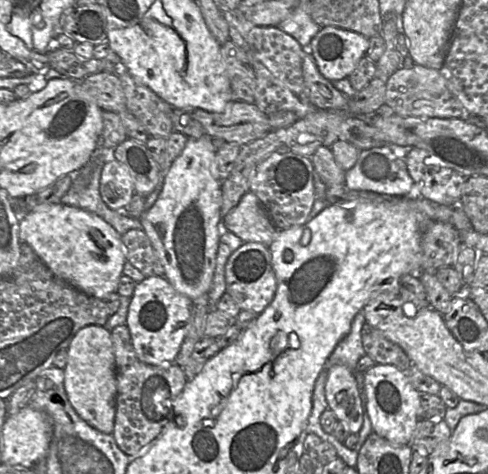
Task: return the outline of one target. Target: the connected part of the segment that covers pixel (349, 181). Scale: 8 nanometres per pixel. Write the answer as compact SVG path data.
M390 146L361 150L354 166L345 171L344 184L351 190L371 191L394 197L415 193L405 155L394 153Z

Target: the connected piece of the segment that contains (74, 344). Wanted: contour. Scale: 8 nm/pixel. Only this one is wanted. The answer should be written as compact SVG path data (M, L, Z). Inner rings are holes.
M88 325L80 329L68 347L68 361L64 375L65 392L76 413L96 430L112 434L117 384L111 332L98 325Z

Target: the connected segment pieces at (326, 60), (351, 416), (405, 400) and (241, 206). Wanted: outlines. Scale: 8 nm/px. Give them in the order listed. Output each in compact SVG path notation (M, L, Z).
M333 26L320 29L309 45L309 52L320 73L329 81L348 78L360 60L367 56L369 39Z
M334 365L328 370L325 397L338 421L345 423L351 434L358 435L363 424L361 400L357 381L346 366Z
M378 364L364 372L367 410L373 431L395 445L411 445L418 422L422 419L420 392L394 365Z
M248 191L222 220L222 230L230 231L244 243L269 246L279 231L255 194Z

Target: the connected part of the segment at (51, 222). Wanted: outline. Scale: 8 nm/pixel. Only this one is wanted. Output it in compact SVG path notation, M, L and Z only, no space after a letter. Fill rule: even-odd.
M63 203L39 204L19 220L19 239L20 243L28 244L58 278L85 294L105 300L117 292L126 262L123 243L121 235L98 215Z

